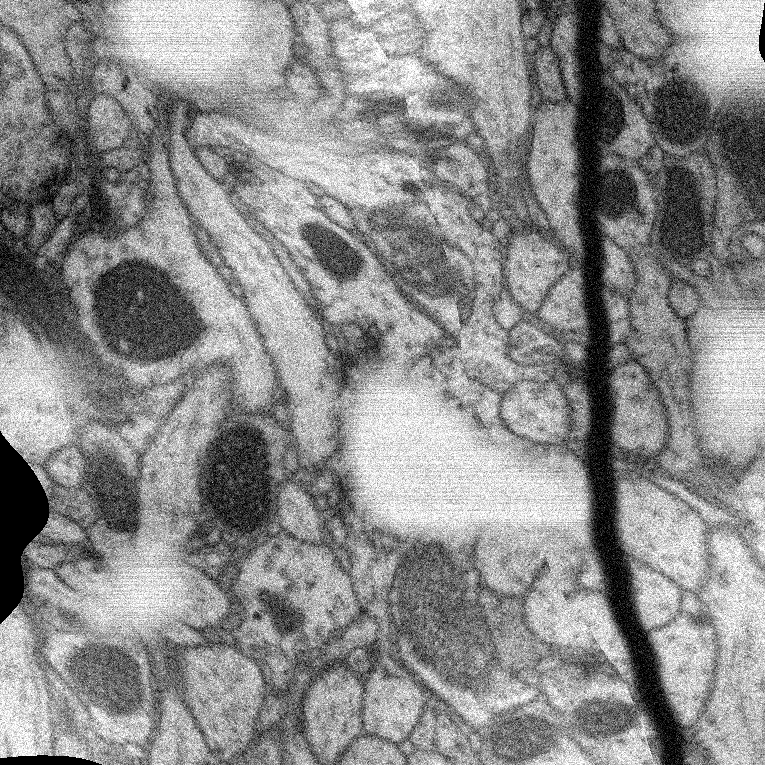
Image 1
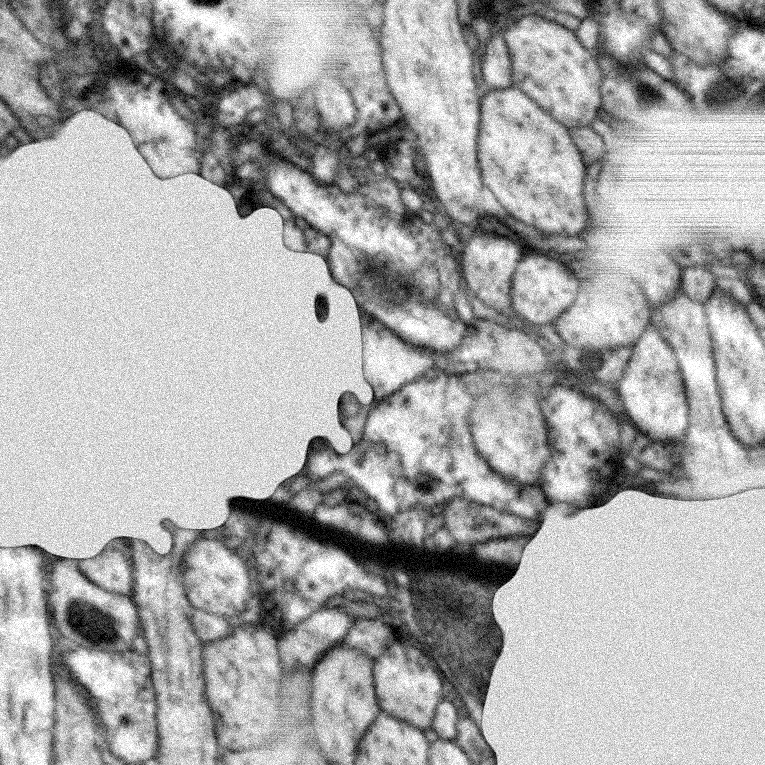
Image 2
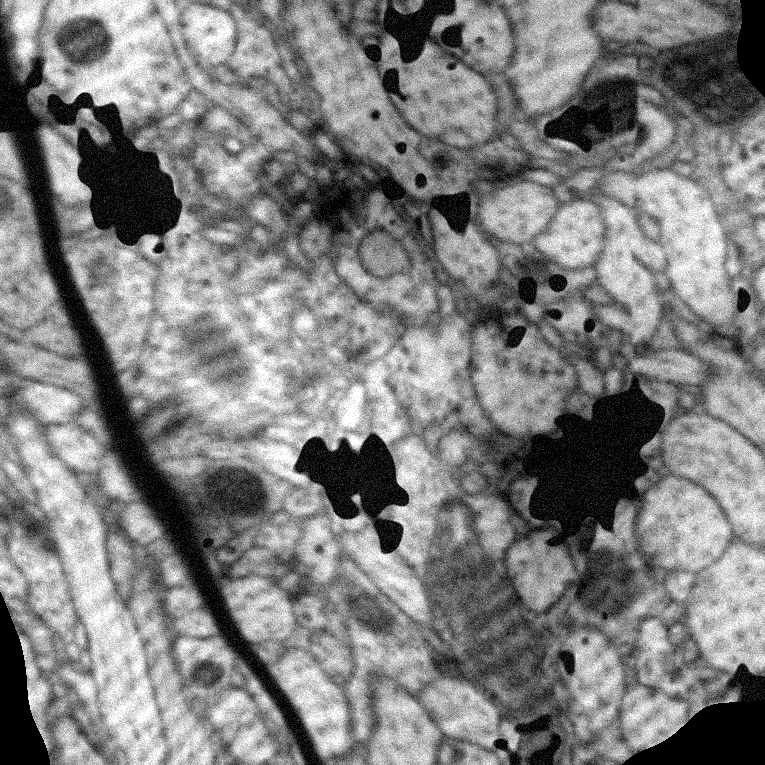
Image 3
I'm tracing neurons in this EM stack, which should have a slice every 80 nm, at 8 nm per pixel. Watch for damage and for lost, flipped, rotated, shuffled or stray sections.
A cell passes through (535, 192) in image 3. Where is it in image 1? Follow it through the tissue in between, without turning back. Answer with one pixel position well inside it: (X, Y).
(574, 302)

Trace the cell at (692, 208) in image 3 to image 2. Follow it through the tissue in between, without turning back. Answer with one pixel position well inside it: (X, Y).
(743, 375)

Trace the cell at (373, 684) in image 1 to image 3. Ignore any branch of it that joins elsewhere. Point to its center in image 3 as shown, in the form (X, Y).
(457, 710)

